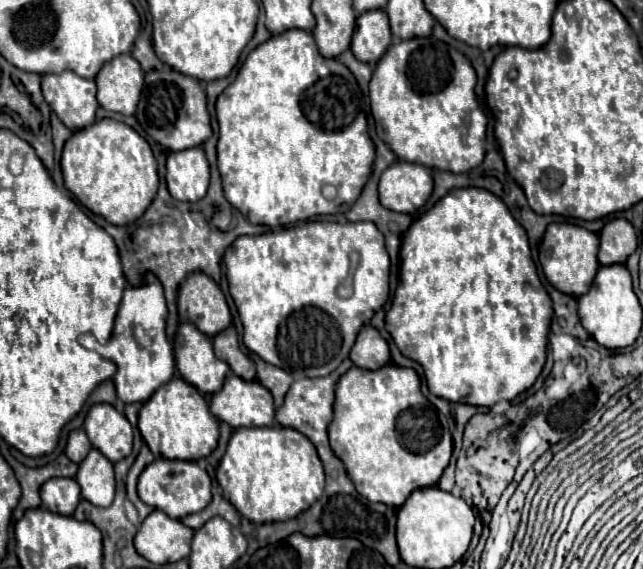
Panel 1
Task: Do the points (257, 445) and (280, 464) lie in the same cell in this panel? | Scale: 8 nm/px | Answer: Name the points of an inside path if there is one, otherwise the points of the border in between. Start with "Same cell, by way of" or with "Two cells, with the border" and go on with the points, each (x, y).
Same cell, by way of (269, 448)

